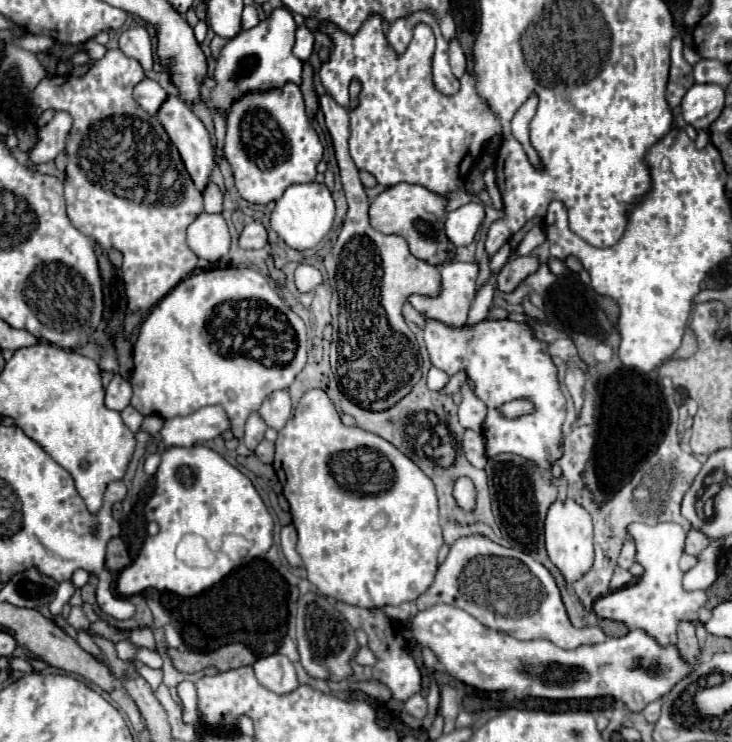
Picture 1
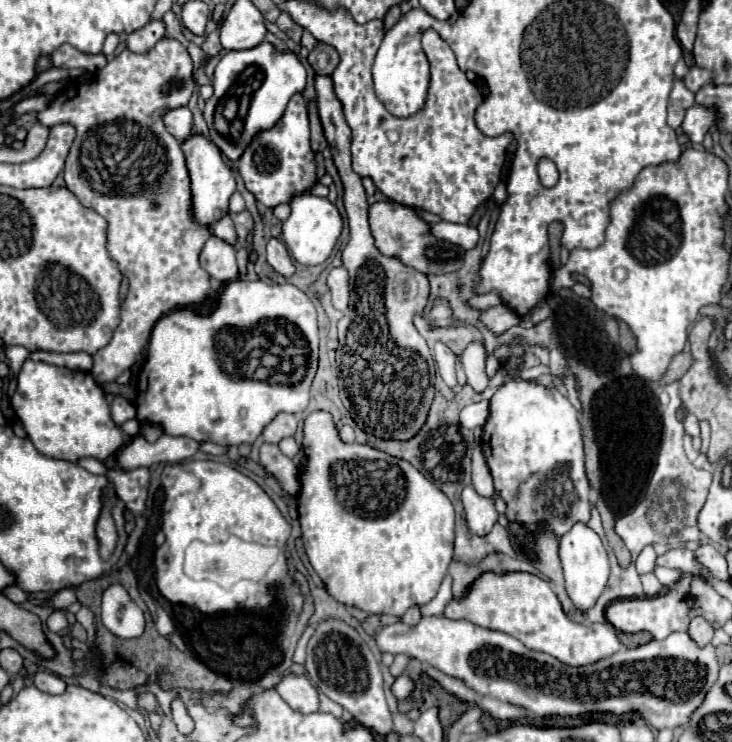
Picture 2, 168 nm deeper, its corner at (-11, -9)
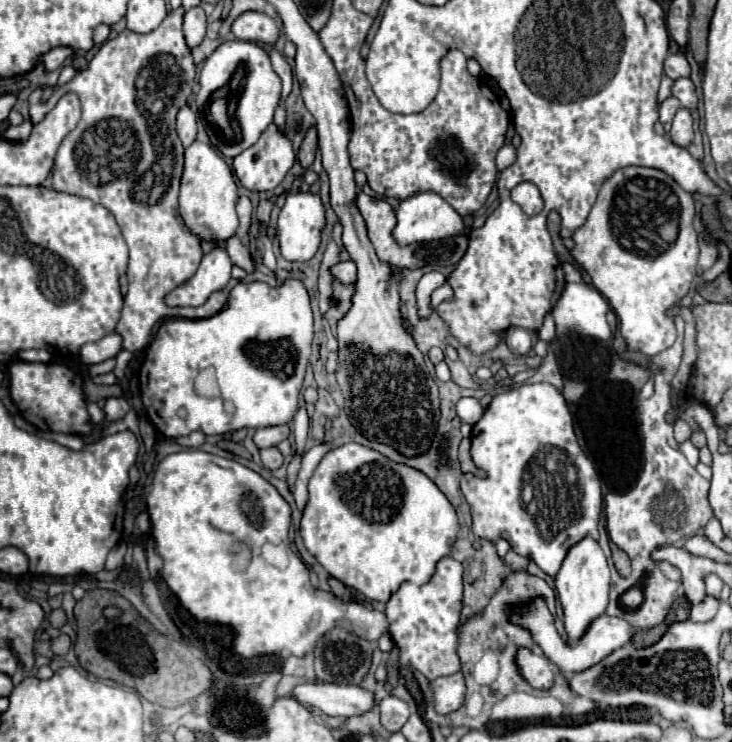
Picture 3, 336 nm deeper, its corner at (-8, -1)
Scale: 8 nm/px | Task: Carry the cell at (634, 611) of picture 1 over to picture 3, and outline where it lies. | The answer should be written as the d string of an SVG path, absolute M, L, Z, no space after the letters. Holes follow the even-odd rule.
M632 587L628 591L625 591L625 595L621 595L621 605L627 611L635 611L643 603L643 600L643 590L639 589L639 587Z

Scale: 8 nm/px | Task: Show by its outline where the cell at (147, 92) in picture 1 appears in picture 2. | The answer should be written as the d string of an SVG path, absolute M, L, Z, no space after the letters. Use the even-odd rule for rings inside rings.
M180 107L174 111L168 111L164 115L164 123L168 127L168 131L178 139L178 141L186 141L194 135L194 125L192 125L192 113L188 107Z

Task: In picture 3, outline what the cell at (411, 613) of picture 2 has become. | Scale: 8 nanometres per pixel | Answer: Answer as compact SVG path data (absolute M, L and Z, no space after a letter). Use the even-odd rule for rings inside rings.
M443 557L437 563L437 571L435 571L435 575L431 577L429 583L425 583L421 587L413 585L413 583L403 583L399 587L399 591L395 595L391 595L391 599L387 601L385 615L389 619L389 633L391 633L393 641L397 643L397 647L401 649L401 663L409 665L411 669L421 671L431 681L441 677L441 675L453 675L453 673L457 673L461 669L459 657L455 655L455 649L457 649L455 627L459 623L461 597L463 597L463 579L461 579L461 575L463 575L461 563L457 563L451 557Z

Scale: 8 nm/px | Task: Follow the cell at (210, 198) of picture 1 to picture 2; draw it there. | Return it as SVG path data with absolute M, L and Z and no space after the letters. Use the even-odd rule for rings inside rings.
M228 215L222 217L222 219L214 225L214 235L216 235L218 239L224 239L228 245L236 245L236 241L238 241L234 223L232 223L232 219L230 219Z

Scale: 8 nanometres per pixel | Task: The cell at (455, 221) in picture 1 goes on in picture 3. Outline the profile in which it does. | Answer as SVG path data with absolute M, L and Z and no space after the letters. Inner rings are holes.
M417 193L409 199L403 199L399 209L395 209L395 213L397 213L397 225L393 229L393 237L397 239L399 245L409 245L415 241L437 241L459 235L465 229L461 215L437 193Z

